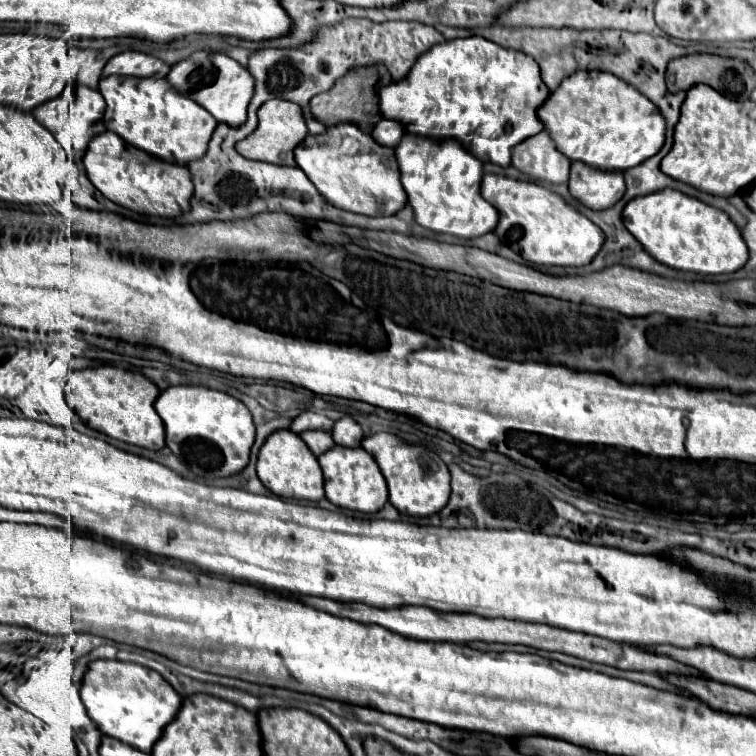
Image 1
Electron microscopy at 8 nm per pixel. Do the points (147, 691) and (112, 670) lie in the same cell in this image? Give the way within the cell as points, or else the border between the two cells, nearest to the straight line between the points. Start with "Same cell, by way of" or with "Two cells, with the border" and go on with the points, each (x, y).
Same cell, by way of (123, 668)

